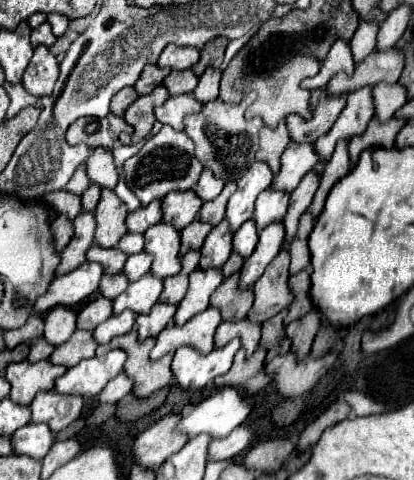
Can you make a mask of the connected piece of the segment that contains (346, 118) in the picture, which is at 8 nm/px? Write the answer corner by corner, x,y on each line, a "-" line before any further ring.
361,88
361,90
351,92
347,96
347,104
345,104
341,116
337,118
337,122
333,124
333,128
313,144
315,152
319,152
319,164
317,164
315,172
321,174
323,166
331,158
335,144
339,140
351,140
353,136
361,136
371,118
373,118
371,88

